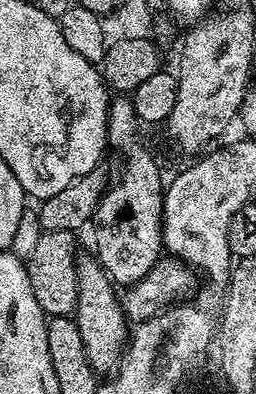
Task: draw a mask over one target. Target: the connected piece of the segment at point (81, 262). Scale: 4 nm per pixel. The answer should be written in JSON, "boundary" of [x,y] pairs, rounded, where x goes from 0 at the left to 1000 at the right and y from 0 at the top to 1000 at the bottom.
{"boundary":[[[316,645],[297,660],[305,764],[289,807],[305,845],[320,845],[320,876],[336,876],[336,906],[352,926],[383,947],[438,947],[484,906],[484,886],[508,858],[508,822],[484,799],[484,782],[469,777],[469,749],[438,706],[406,688],[387,657],[344,647]]]}

